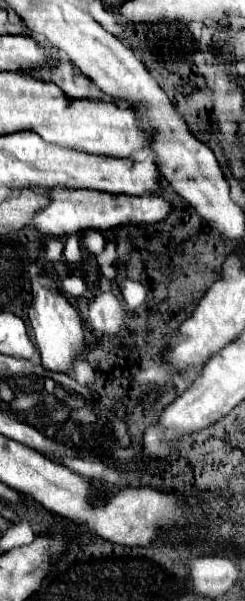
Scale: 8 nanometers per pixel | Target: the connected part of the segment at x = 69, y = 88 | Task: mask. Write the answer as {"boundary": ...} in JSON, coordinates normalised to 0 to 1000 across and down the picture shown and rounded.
{"boundary":[[[200,82],[200,88],[208,88],[224,98],[241,98],[241,108],[233,108],[233,111],[200,111],[200,115],[118,118],[110,125],[151,128],[151,131],[192,131],[192,135],[224,138],[233,145],[249,145],[273,158],[306,158],[306,165],[314,165],[314,161],[363,161],[363,151],[355,151],[355,148],[314,148],[306,138],[298,138],[298,128],[306,128],[306,111],[298,111],[298,105],[290,105],[290,101],[257,101],[224,82]]]}

